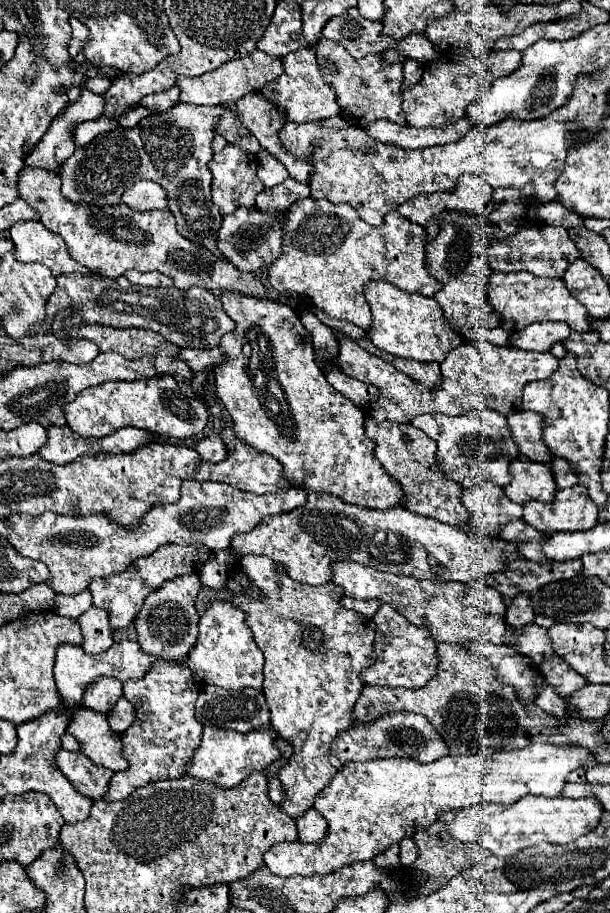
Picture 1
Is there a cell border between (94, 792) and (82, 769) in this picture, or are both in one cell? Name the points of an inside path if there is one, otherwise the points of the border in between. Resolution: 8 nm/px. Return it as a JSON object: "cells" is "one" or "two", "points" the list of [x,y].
{"cells":"one","points":[[88,781]]}

